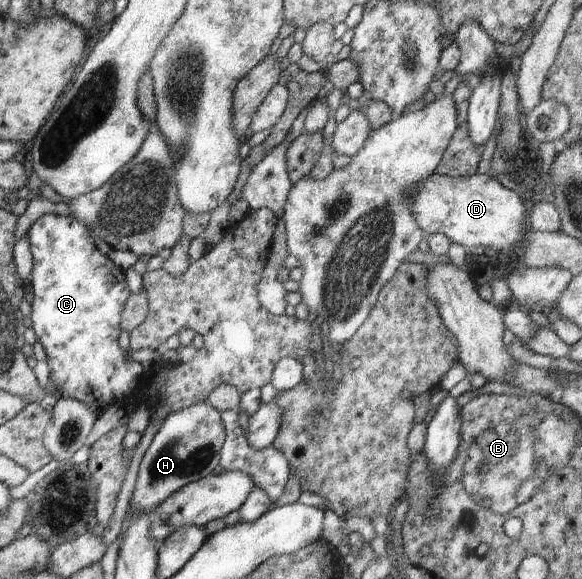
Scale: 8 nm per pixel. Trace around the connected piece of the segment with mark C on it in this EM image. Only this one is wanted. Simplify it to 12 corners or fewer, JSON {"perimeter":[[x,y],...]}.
{"perimeter":[[73,215],[25,234],[47,391],[100,418],[146,373],[124,270]]}

